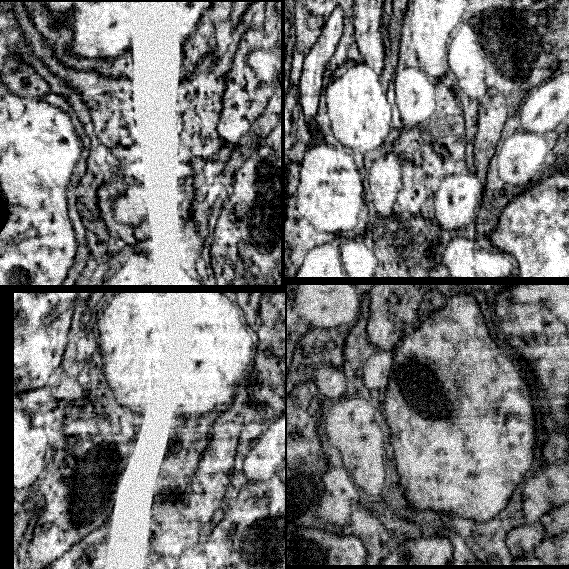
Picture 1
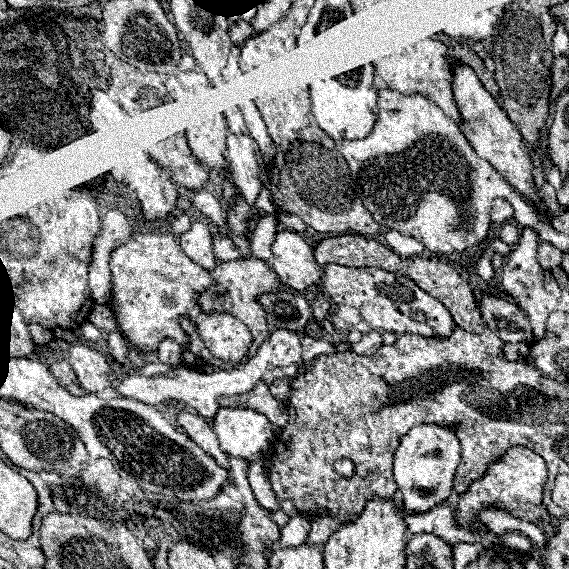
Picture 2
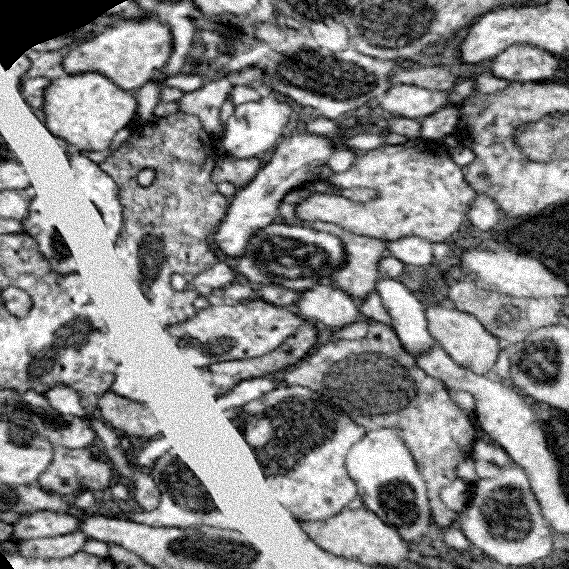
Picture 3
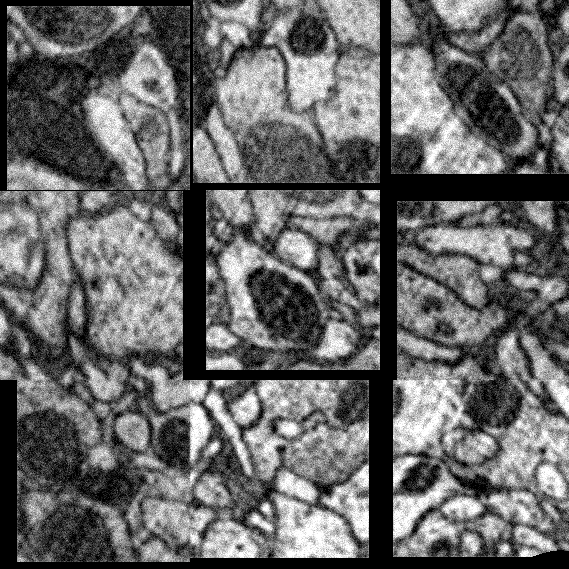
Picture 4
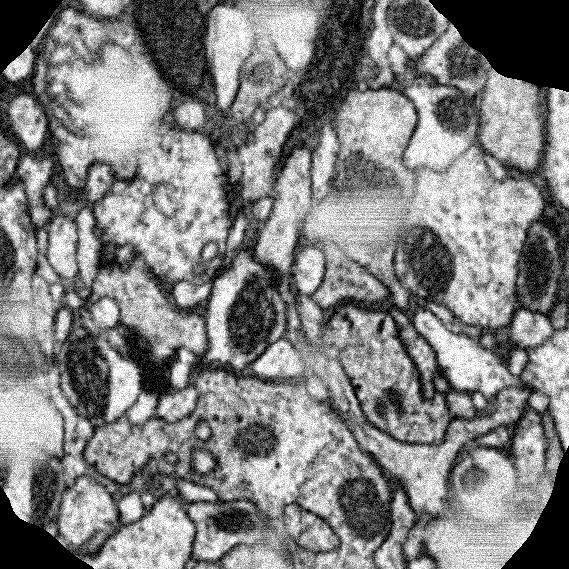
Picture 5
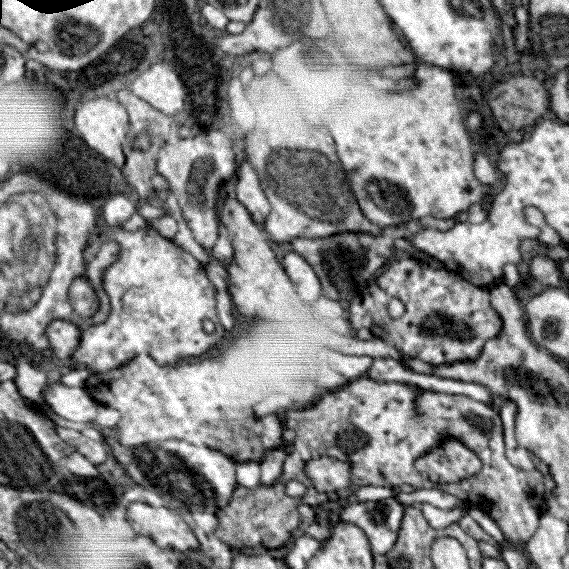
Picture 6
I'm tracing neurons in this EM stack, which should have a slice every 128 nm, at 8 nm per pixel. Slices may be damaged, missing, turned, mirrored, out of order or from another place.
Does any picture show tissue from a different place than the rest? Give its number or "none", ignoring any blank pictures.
1

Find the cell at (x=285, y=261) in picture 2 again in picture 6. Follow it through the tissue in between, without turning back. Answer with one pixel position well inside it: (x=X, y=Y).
(x=308, y=288)

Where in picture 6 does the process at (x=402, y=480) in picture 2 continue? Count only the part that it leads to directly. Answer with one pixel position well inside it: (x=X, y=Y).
(x=381, y=521)

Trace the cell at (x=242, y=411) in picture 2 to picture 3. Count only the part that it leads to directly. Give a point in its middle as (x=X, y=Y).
(x=248, y=130)

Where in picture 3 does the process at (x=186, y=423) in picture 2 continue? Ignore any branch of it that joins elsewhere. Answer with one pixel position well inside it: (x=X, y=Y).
(x=240, y=94)

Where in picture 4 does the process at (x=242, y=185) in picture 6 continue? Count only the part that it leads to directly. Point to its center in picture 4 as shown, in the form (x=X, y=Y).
(x=225, y=142)

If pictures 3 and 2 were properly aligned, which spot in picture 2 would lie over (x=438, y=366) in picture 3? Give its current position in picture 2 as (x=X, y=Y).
(x=245, y=141)

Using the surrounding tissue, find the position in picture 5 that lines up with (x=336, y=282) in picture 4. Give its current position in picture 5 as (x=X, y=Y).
(x=314, y=312)

